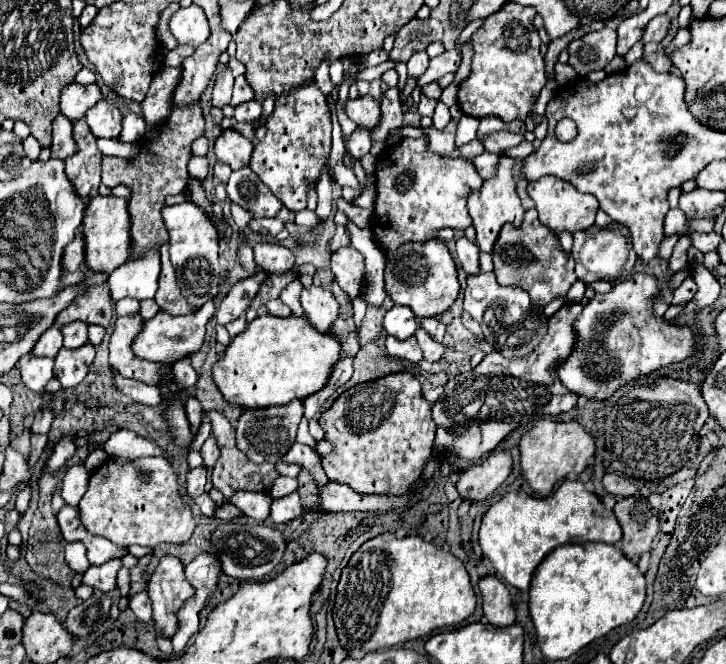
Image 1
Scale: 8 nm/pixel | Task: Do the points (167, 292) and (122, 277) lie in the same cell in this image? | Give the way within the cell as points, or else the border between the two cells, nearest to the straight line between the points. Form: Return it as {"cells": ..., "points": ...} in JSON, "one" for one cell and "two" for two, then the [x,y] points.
{"cells":"two","points":[[154,298],[156,291],[158,290],[158,281],[161,271],[161,260],[159,252]]}

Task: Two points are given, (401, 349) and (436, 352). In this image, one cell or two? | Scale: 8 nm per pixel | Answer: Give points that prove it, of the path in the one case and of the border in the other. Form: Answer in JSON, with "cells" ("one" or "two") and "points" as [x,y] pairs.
{"cells":"two","points":[[415,336],[418,345],[420,346],[420,349],[423,351],[423,358]]}

